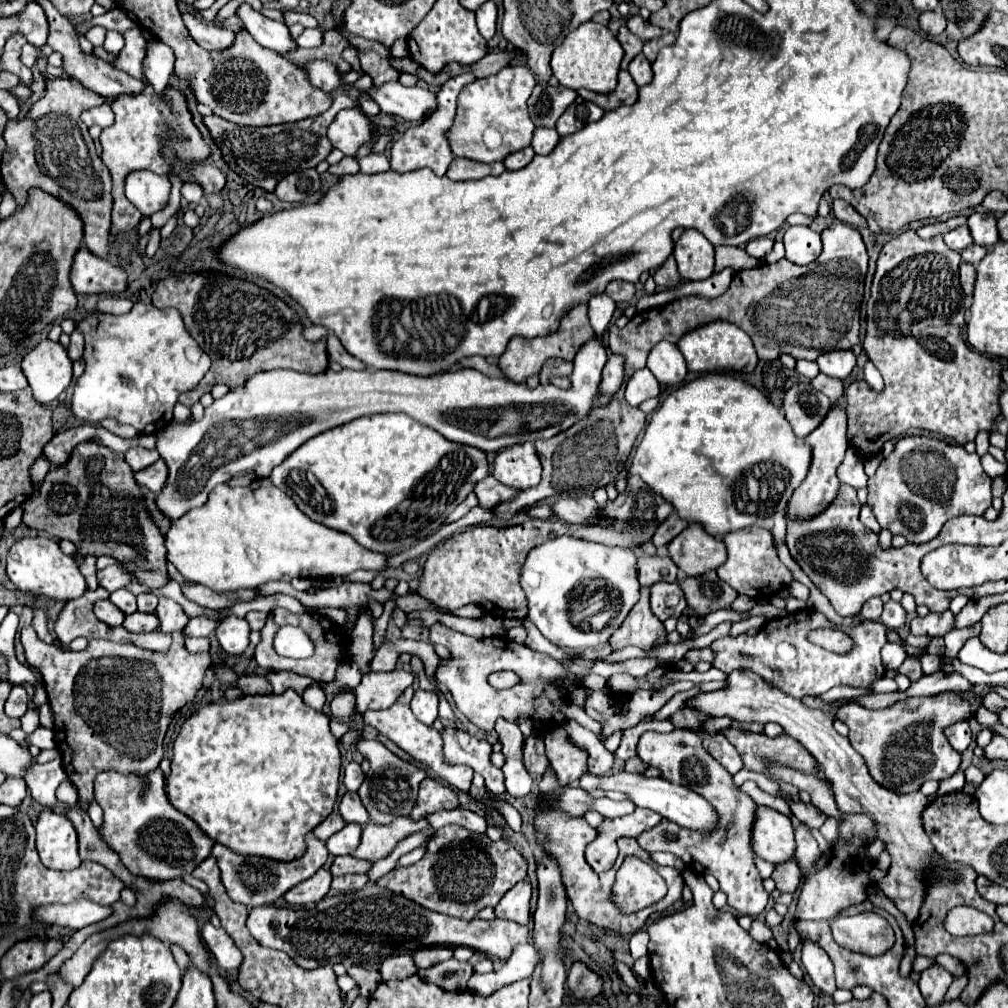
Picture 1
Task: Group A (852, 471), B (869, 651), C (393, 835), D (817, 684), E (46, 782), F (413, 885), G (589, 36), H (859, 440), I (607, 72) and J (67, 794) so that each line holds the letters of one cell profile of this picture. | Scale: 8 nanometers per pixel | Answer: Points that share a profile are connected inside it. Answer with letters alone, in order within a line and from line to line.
A
B D
C
E
F
G I
H
J

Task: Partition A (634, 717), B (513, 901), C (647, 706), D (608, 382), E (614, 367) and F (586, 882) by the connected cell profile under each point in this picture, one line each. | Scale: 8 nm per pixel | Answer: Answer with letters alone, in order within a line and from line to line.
A C
B
D E
F

